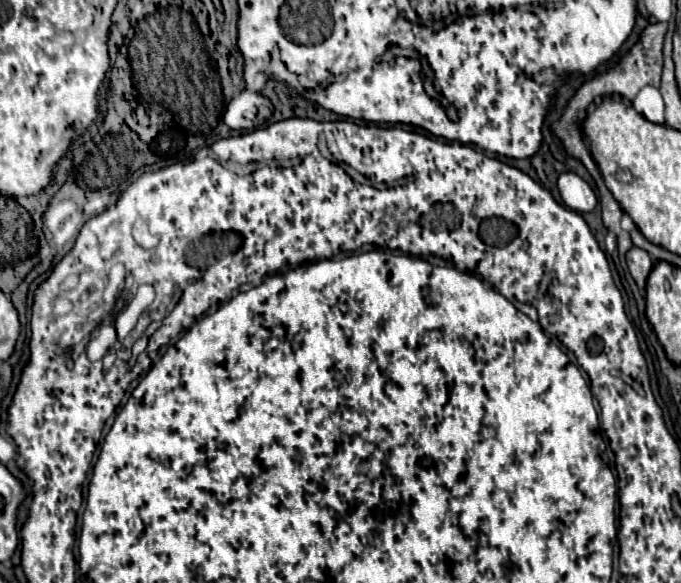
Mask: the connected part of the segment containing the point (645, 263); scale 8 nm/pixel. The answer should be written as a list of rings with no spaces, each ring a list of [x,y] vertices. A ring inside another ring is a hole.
[[[633,246],[627,252],[627,266],[629,266],[629,272],[631,272],[633,280],[637,282],[637,286],[645,288],[647,286],[647,278],[649,278],[651,270],[653,270],[653,262],[651,262],[649,254],[645,250]]]

